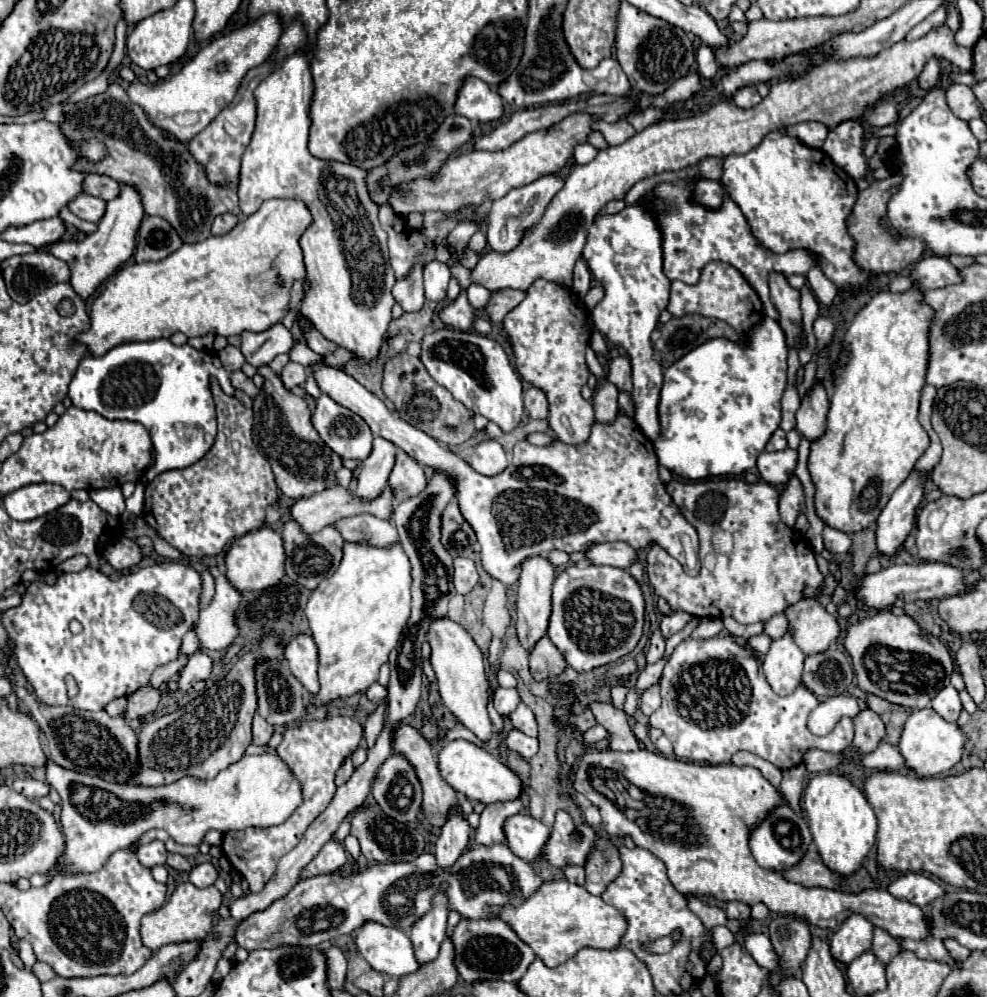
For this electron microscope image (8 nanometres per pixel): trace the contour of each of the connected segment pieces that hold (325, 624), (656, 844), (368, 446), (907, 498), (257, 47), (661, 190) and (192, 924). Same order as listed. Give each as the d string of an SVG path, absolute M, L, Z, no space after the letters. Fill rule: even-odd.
M346 543L344 557L336 573L324 579L308 597L304 613L308 617L312 637L318 647L318 679L320 691L308 695L308 703L314 707L328 707L336 699L364 693L376 679L382 663L388 661L390 651L396 647L400 633L410 617L410 563L402 545L380 549L372 545Z
M588 749L578 763L580 765L576 771L574 789L584 793L594 805L600 807L606 833L616 837L630 835L638 847L648 849L652 855L662 859L672 885L682 895L714 897L724 903L764 903L774 913L794 915L826 929L836 929L852 913L858 913L870 919L874 927L882 927L894 937L922 939L928 935L928 925L922 909L914 903L894 899L884 889L844 893L824 887L807 888L782 879L782 875L774 871L758 867L750 851L750 833L754 831L754 827L758 827L758 823L762 823L762 819L766 819L766 815L770 815L774 807L782 805L782 793L754 767L738 767L734 763L684 763L646 749L636 749L630 753ZM598 767L606 767L606 771L618 771L618 775L626 779L626 783L642 787L646 795L662 795L662 799L674 799L674 803L690 807L690 839L694 839L694 843L666 843L666 839L650 839L650 835L646 835L646 831L642 831L642 827L638 827L634 819L626 819L626 815L622 815L622 811L618 811L618 807L614 807L614 803L610 803L610 799L602 795L602 791L594 791L594 783L590 783L590 779L598 775Z
M320 395L320 399L316 401L316 407L312 411L312 425L318 431L318 435L322 437L322 441L342 459L356 459L356 461L364 461L370 451L372 451L372 431L370 427L364 423L362 417L358 417L356 413L352 413L350 409L334 403L328 395Z
M912 471L912 475L894 491L888 505L882 509L878 517L876 529L876 547L884 557L896 555L898 547L904 545L906 537L914 527L916 507L924 495L924 483L920 473Z
M264 13L244 27L210 41L206 47L200 49L194 59L190 59L178 73L170 75L168 79L156 85L132 83L126 93L146 111L152 125L170 131L174 139L182 143L190 141L234 99L240 79L246 75L248 69L260 65L270 55L282 31L282 17L278 13Z
M692 179L678 181L676 185L658 185L654 189L654 203L652 211L660 223L662 231L662 251L664 251L664 273L670 281L678 279L682 283L698 283L702 267L712 261L730 263L736 267L744 279L754 287L758 297L762 299L764 313L772 319L778 319L778 313L770 301L770 289L768 289L768 275L778 271L784 277L790 275L806 275L808 269L814 265L814 255L810 255L804 249L788 251L784 255L776 255L766 251L758 245L758 241L752 237L750 227L742 215L742 211L736 207L736 203L724 195L724 205L718 211L708 211L698 203L690 201L692 195Z
M188 881L180 883L162 909L142 919L142 943L152 951L158 951L162 945L168 945L168 943L204 939L210 933L212 917L218 911L220 903L222 903L222 893L214 885L206 889L198 889Z

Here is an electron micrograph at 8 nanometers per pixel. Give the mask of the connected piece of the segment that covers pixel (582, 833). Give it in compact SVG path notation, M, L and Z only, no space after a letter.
M560 809L556 813L550 837L544 845L542 859L554 867L584 865L594 841L596 833L590 825L586 823L576 825L572 817L564 809Z

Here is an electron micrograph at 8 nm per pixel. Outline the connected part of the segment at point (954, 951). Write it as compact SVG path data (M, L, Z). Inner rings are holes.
M946 939L946 949L948 949L948 953L954 957L954 961L956 963L962 963L962 961L966 961L968 957L970 957L970 951L966 949L966 947L962 947L958 941L954 941L954 939Z

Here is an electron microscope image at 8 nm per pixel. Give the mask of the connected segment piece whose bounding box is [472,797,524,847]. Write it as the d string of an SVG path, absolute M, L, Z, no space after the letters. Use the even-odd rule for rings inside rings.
M518 797L516 801L504 801L504 803L492 803L486 805L486 809L480 813L480 823L478 827L472 831L472 841L476 845L484 845L484 847L492 847L496 843L504 843L504 819L518 813L524 807L522 797Z

